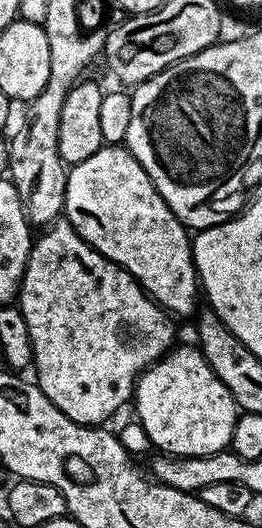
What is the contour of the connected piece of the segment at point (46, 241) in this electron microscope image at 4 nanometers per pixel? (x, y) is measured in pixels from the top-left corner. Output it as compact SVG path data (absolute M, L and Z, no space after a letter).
M60 217L50 224L42 232L43 235L34 240L29 253L29 261L27 268L23 274L23 284L19 286L19 294L17 296L17 306L20 313L25 317L25 325L29 325L29 337L31 338L31 353L33 356L33 372L34 378L37 380L40 389L45 393L45 397L49 397L49 401L53 401L53 405L57 405L57 409L61 409L61 413L65 413L65 417L69 417L73 422L80 423L86 427L94 427L96 425L106 424L106 419L110 415L115 415L123 406L132 402L135 394L135 385L139 381L140 375L152 367L153 364L159 362L168 351L172 350L175 339L175 323L176 320L168 315L150 295L144 291L143 286L139 284L127 270L119 267L113 261L109 261L101 252L94 251L85 240L81 238L77 232L71 227L71 223L66 217Z

